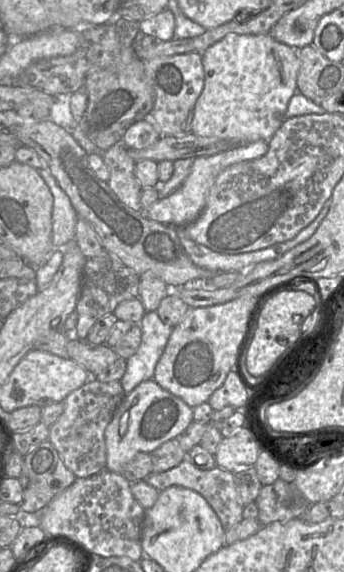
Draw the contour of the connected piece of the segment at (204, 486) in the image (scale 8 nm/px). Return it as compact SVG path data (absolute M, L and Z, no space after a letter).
M184 459L178 466L169 470L161 473L153 472L145 481L158 491L171 486L182 486L200 493L219 517L225 531L243 519L244 505L236 490L234 474L219 466L209 470L202 470L193 465L188 459Z

